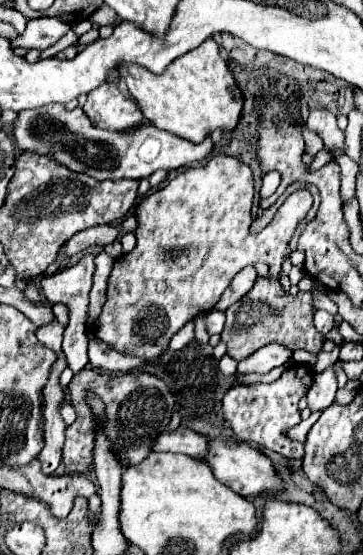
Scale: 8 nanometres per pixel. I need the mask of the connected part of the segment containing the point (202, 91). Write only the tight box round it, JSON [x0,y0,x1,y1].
[118,39,242,143]

